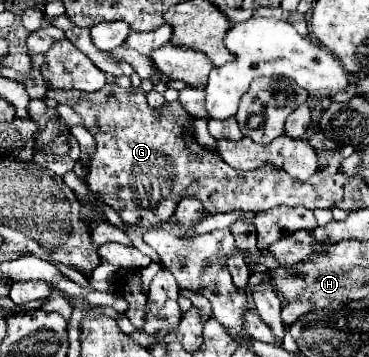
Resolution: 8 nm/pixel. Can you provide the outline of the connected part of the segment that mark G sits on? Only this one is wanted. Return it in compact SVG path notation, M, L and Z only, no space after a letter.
M114 82L106 84L96 92L82 92L82 90L48 90L46 98L56 100L58 104L68 104L74 112L82 118L82 126L96 138L96 156L88 163L88 188L104 198L108 206L112 206L120 218L128 226L154 226L166 218L170 218L176 210L176 204L184 196L198 196L204 202L206 212L232 212L232 210L254 210L264 212L274 206L304 206L308 210L316 208L334 208L336 202L344 196L344 184L348 176L338 172L334 176L314 174L306 182L298 182L290 178L284 170L276 166L264 166L262 170L254 170L250 174L238 172L210 148L204 148L196 142L192 130L192 116L184 110L184 106L174 102L164 102L162 110L150 108L146 102L146 92L142 88L120 88Z

